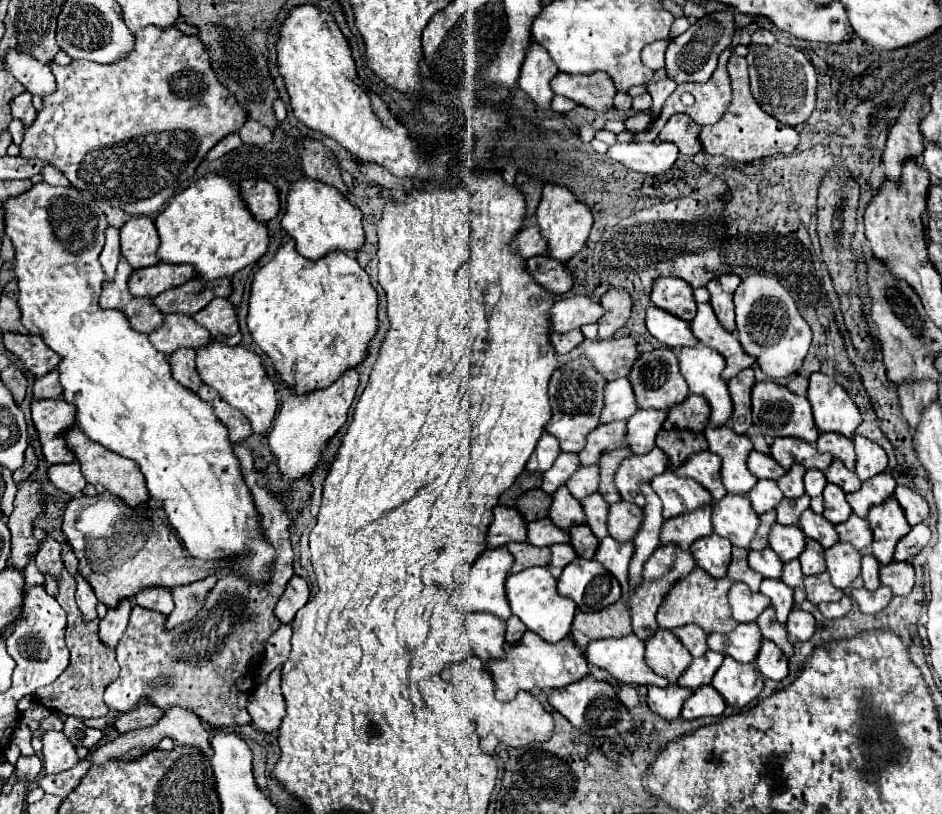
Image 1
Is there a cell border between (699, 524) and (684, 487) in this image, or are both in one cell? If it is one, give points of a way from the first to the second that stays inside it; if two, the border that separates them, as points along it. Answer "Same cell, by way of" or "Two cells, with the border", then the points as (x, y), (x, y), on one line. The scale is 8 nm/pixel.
Two cells, with the border (665, 519), (690, 513), (713, 501)

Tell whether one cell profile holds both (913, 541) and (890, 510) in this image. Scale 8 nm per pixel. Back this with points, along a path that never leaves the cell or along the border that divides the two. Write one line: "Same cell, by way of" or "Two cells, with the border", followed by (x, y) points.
Two cells, with the border (893, 561), (895, 549), (898, 545), (898, 542), (904, 536), (906, 536), (908, 532), (910, 532), (911, 527)

